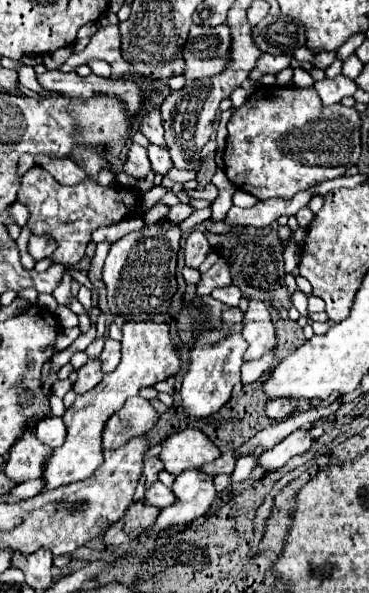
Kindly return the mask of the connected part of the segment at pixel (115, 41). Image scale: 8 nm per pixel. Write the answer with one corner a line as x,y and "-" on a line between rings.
107,25
101,27
93,37
91,43
85,51
81,53
73,53
61,67
59,71
69,73
73,71
77,65
87,63
89,59
105,59
107,63
115,63
121,57
121,35
119,35
119,27
117,25

